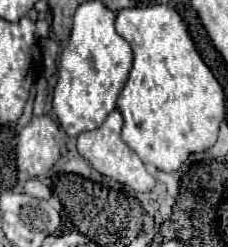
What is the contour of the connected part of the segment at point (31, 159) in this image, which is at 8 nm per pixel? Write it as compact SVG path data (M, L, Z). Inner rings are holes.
M33 116L19 132L17 140L17 168L29 176L45 174L57 160L63 132L49 116Z

